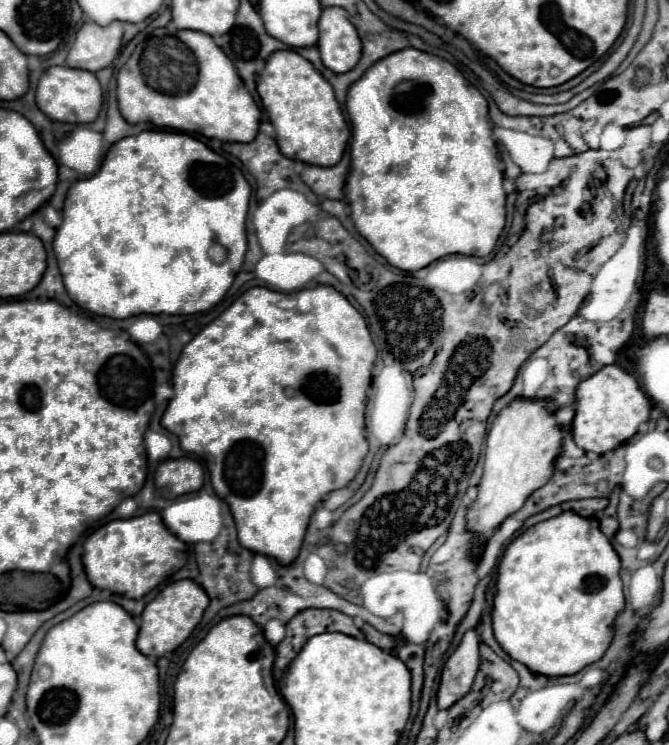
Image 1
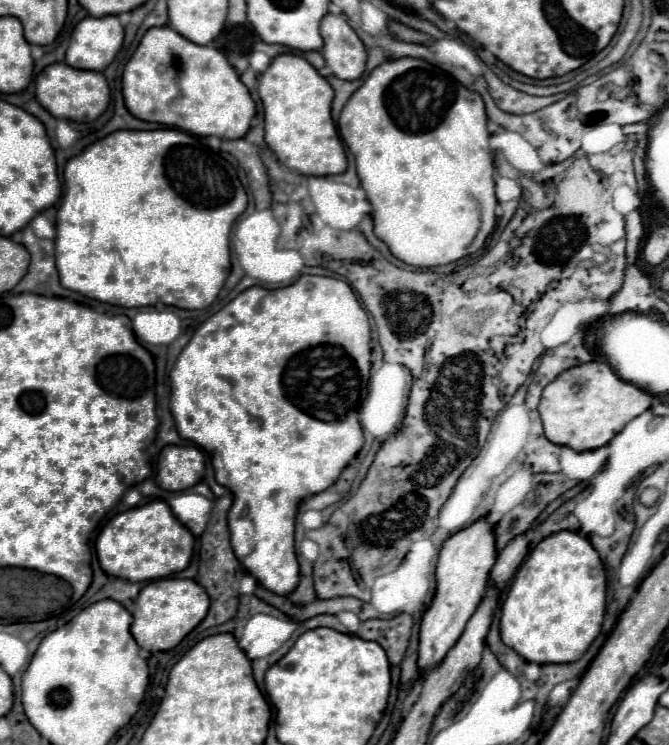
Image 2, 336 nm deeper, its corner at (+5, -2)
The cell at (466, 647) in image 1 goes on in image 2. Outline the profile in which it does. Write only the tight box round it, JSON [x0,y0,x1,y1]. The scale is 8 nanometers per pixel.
[490,533,528,587]

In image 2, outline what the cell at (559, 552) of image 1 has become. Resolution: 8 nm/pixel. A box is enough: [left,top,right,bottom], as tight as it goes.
[502,531,606,663]

